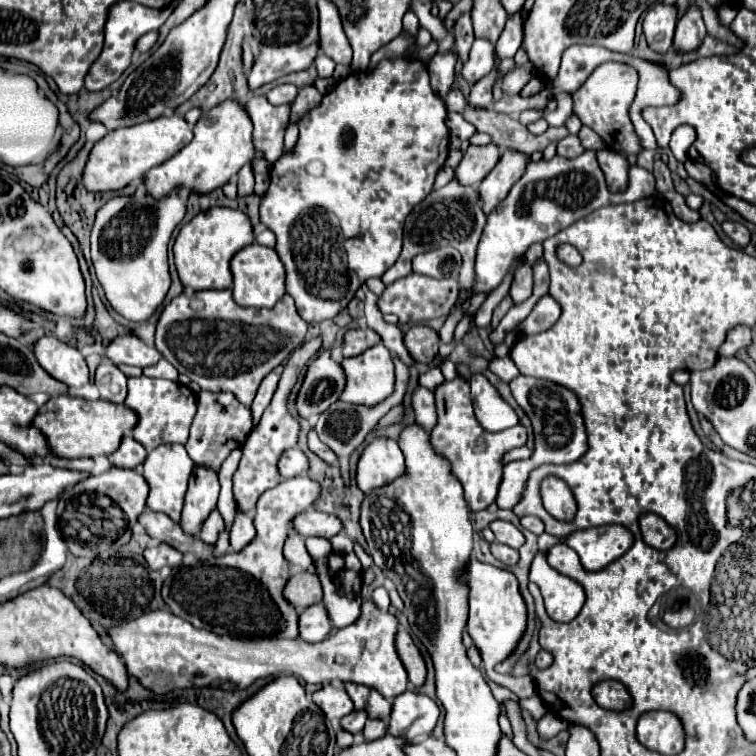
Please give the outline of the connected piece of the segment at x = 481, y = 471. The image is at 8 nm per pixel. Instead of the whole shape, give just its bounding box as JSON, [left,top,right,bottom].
[431,377,527,511]

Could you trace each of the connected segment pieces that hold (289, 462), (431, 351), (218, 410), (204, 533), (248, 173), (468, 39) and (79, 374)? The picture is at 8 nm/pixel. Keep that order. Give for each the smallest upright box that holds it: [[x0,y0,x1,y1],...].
[[277,447,309,479],[405,325,437,365],[185,391,251,469],[199,509,225,543],[237,165,253,195],[453,13,473,63],[33,337,89,389]]

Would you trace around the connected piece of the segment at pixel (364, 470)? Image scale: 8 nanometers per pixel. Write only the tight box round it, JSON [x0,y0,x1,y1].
[357,437,405,493]

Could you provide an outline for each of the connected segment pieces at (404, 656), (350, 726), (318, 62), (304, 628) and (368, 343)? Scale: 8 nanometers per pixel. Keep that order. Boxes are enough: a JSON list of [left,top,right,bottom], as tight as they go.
[[395,629,427,687],[339,711,367,735],[315,53,335,79],[299,605,331,643],[343,329,381,357]]

